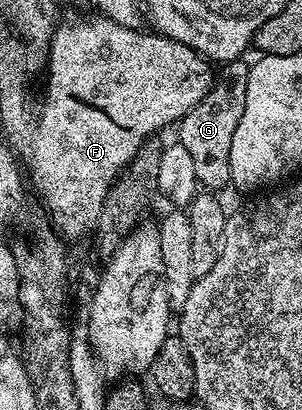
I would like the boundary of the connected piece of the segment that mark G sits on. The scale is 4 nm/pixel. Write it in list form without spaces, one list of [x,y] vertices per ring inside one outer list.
[[[243,59],[228,61],[218,70],[217,80],[211,89],[178,122],[177,141],[184,145],[193,159],[198,184],[207,191],[228,188],[231,172],[229,171],[229,147],[233,145],[233,131],[241,119],[245,107],[245,87],[249,79],[249,65]]]

